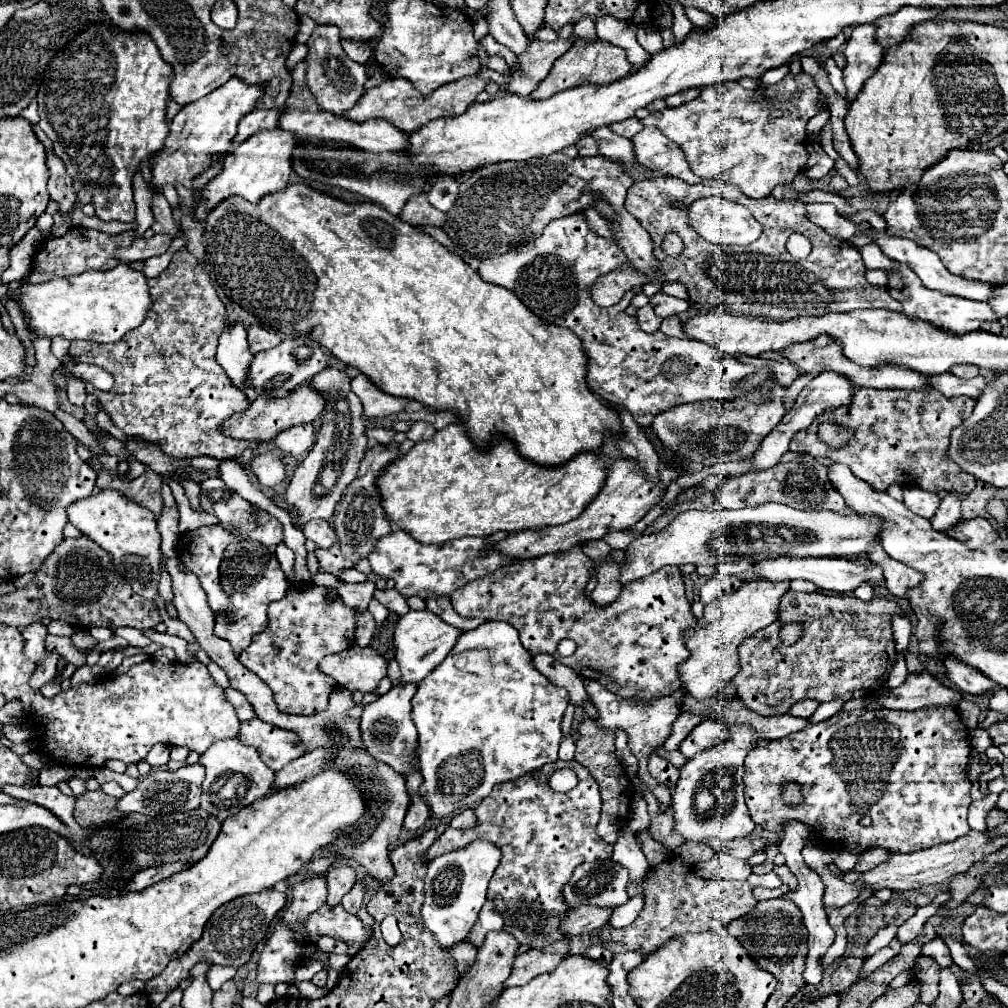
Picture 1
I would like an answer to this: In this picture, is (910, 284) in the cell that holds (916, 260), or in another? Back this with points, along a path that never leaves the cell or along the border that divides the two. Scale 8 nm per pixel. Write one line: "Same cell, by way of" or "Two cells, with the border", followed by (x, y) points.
Two cells, with the border (873, 242), (879, 245), (881, 252), (887, 258), (909, 266), (921, 279), (923, 286), (943, 294), (987, 302)

